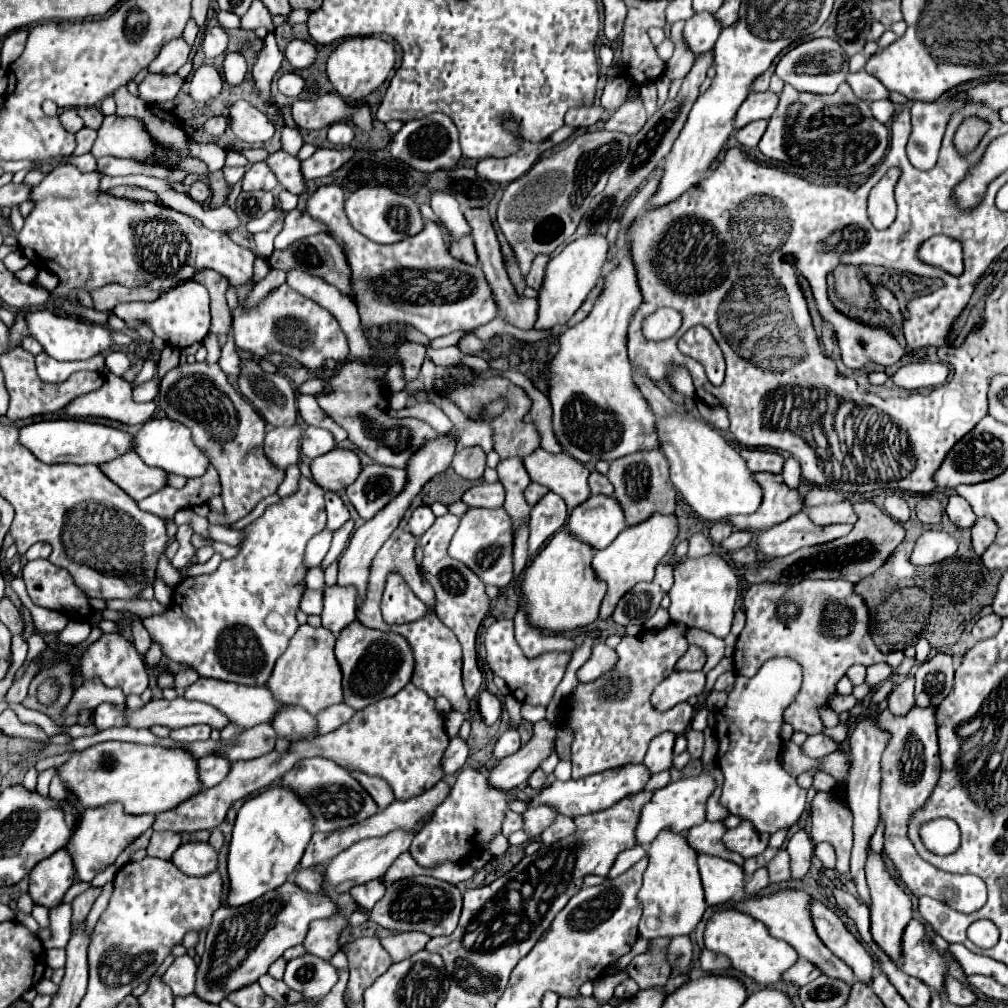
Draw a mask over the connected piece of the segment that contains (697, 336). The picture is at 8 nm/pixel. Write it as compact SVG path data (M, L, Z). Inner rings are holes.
M705 326L689 328L679 340L679 348L681 352L683 348L687 348L687 354L703 364L709 380L723 382L725 360L723 360L719 344L713 340L713 334Z

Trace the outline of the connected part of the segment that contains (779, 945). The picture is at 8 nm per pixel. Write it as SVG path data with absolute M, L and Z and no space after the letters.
M739 910L717 912L707 922L705 948L711 952L717 952L717 954L725 954L727 958L733 960L733 966L739 972L745 972L745 976L749 976L751 980L755 980L759 984L777 982L781 978L781 974L799 958L797 952L785 940L777 940L775 936L769 934L769 930L759 920L755 920L753 916L743 914Z

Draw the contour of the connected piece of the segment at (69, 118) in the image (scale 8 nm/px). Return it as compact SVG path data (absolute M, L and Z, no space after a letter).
M73 108L63 110L63 112L59 114L59 120L61 120L61 124L63 124L63 128L65 128L67 132L73 132L73 134L75 134L77 130L83 128L83 120L79 118L77 110L73 110Z

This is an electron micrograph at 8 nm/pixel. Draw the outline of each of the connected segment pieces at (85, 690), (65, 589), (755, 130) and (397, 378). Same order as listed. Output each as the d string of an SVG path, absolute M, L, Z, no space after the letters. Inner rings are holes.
M87 680L75 690L71 704L67 706L67 712L73 714L77 710L95 710L103 702L123 706L125 694L121 692L121 688L105 688L101 680Z
M49 560L27 562L21 572L27 594L37 606L59 610L71 620L87 620L91 606L87 596L75 586L69 572L53 566Z
M757 120L757 122L751 122L751 124L743 126L741 130L737 130L735 138L741 145L753 148L758 145L759 140L765 134L765 128L767 128L767 120Z
M401 364L392 365L384 378L384 383L388 385L392 392L404 390L406 382L403 380L403 367Z

